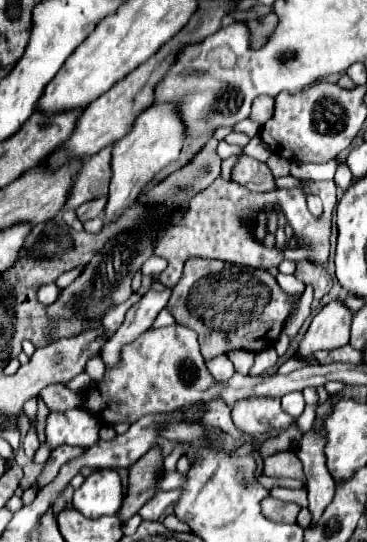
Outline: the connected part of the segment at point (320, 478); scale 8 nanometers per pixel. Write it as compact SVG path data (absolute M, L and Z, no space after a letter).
M313 430L303 434L299 444L295 446L295 454L303 462L305 468L305 482L309 492L309 512L313 516L311 526L319 522L323 510L331 504L335 494L335 482L325 466L323 458L323 438L319 438Z

